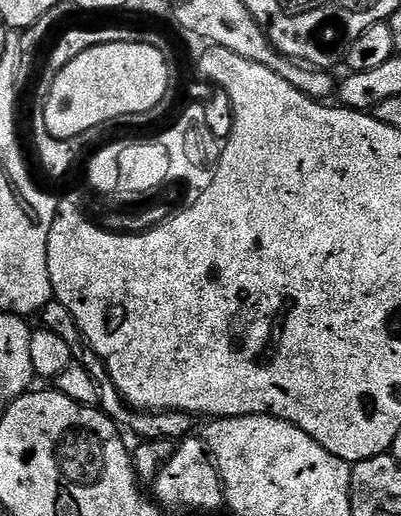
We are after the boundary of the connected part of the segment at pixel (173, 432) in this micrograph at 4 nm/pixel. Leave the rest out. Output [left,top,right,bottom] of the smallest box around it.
[40,300,195,442]

